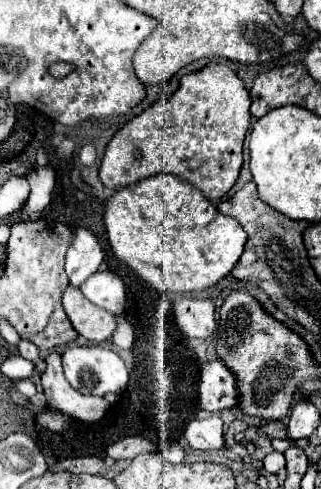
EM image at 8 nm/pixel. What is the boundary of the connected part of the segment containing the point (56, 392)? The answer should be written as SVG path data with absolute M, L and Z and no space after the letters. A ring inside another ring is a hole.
M52 352L46 358L46 370L42 374L42 388L52 410L60 410L82 422L101 420L110 404L102 396L86 396L74 390L62 372L62 360L58 352Z

